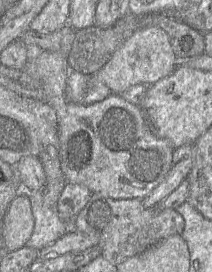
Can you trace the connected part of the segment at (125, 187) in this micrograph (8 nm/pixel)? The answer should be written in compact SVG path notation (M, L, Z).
M43 51L36 59L28 60L22 70L38 80L45 101L56 112L58 154L60 168L66 182L85 185L92 193L99 193L113 199L142 199L161 183L171 167L175 148L168 140L157 137L149 130L140 106L128 102L116 93L111 93L104 100L92 104L69 101L66 87L70 69L66 56L59 52Z

